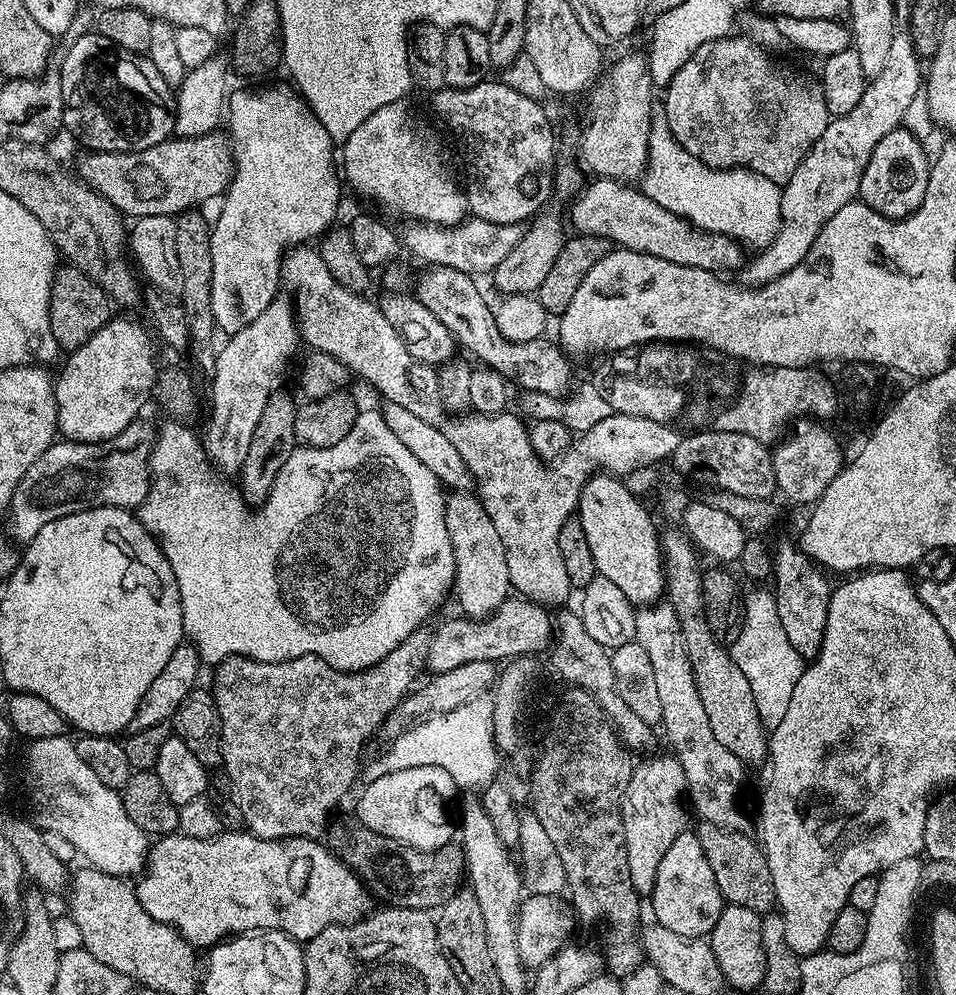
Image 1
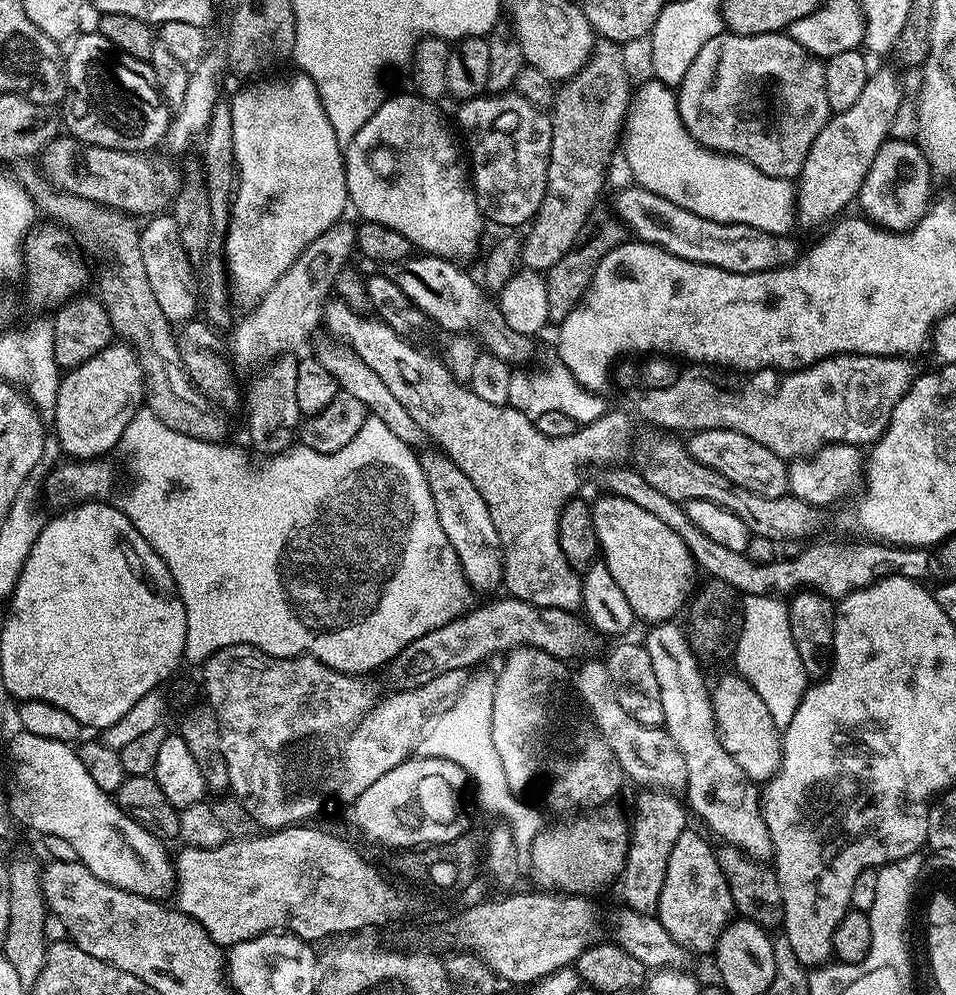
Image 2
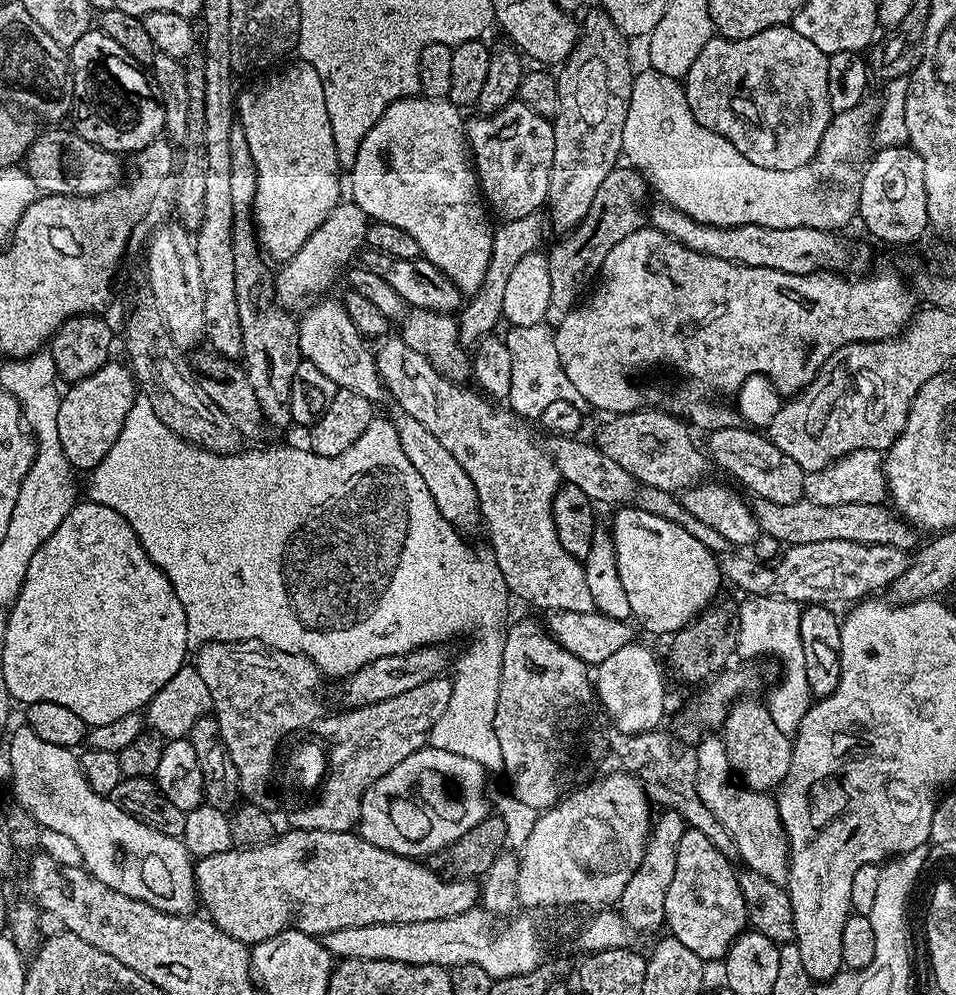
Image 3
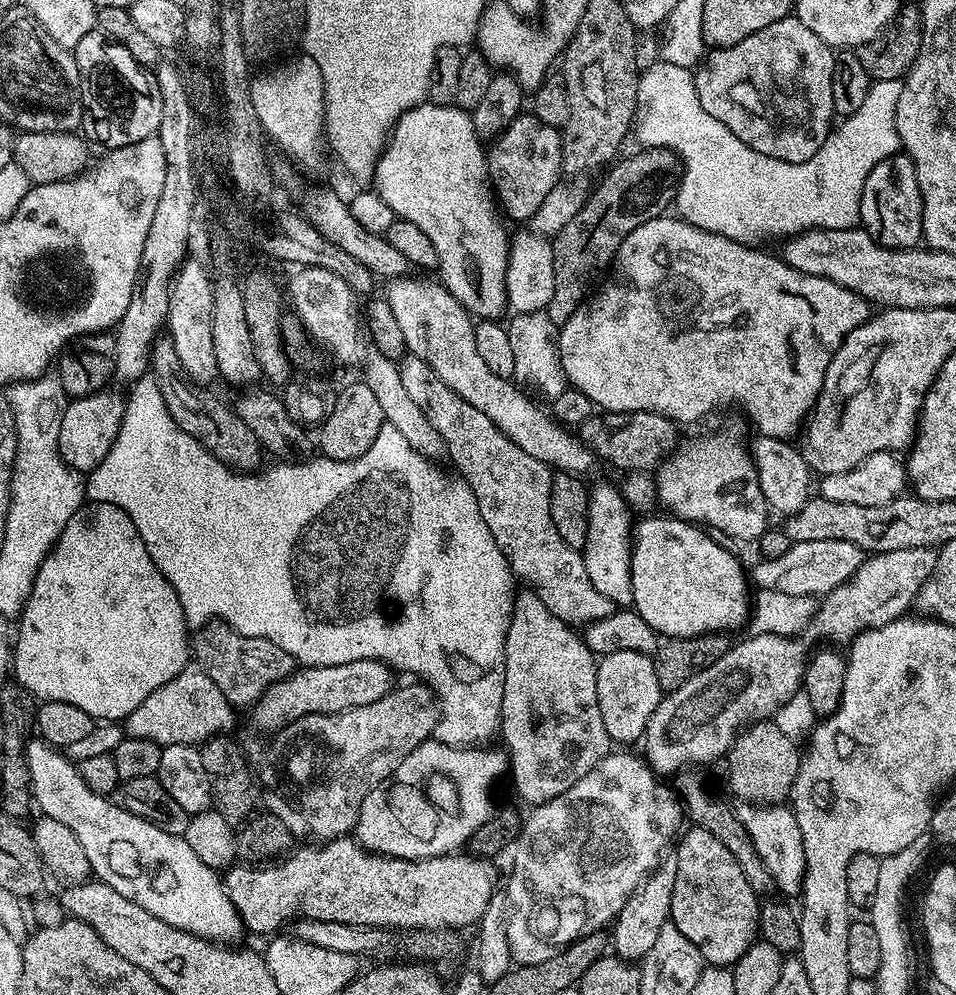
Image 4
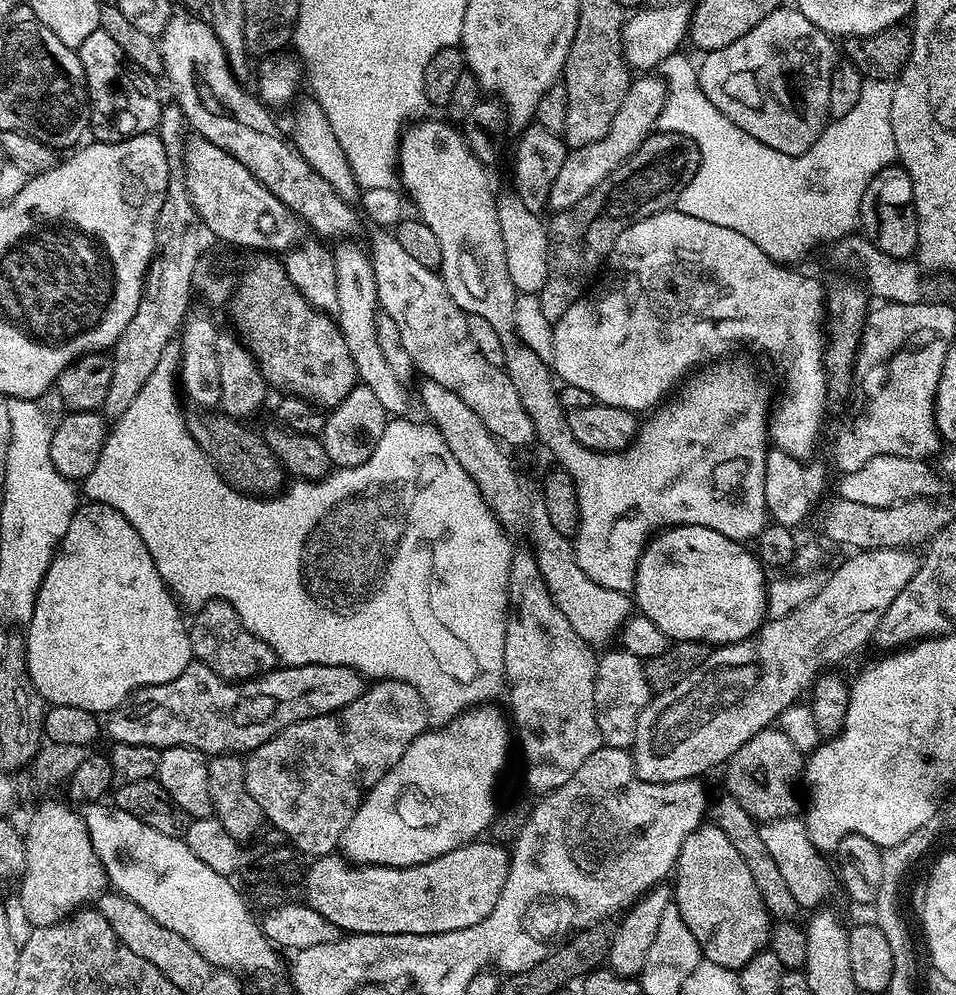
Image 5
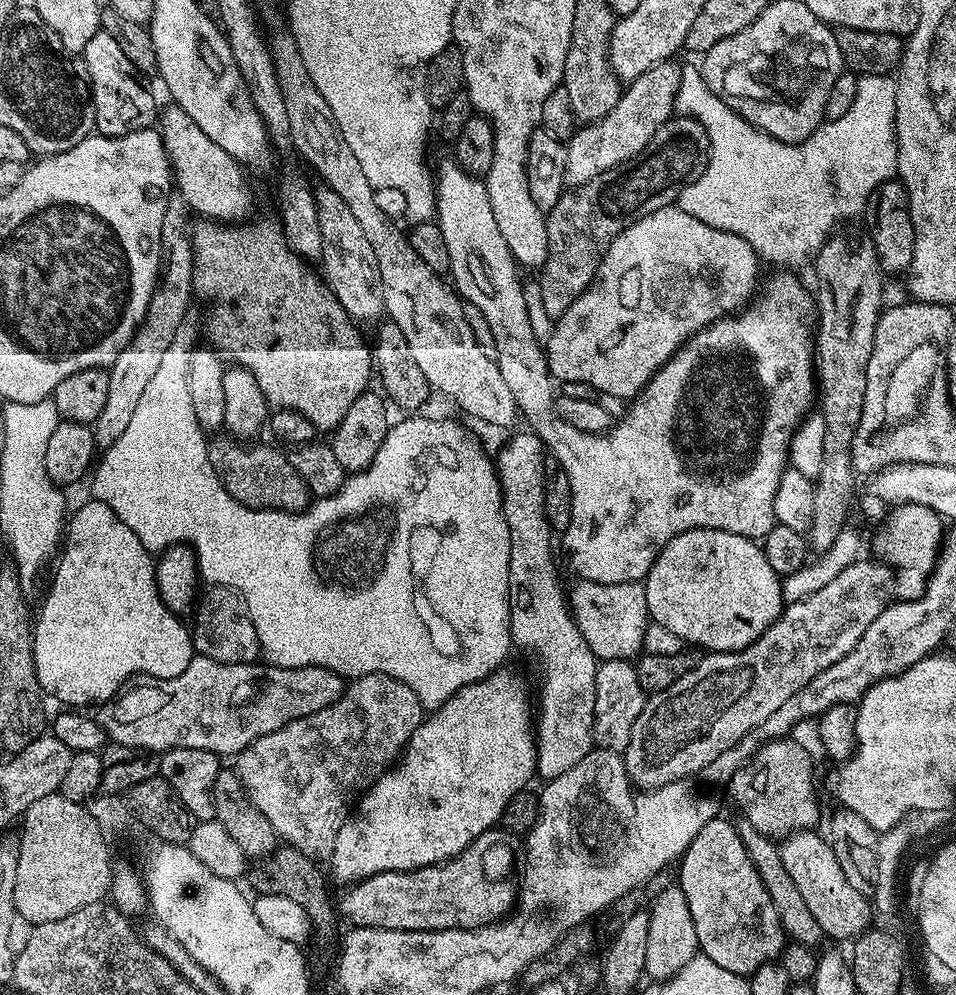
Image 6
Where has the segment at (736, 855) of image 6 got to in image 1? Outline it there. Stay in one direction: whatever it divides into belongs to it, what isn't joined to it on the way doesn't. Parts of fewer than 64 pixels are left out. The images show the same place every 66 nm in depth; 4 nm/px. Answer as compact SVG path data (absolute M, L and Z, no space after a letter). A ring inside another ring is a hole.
M695 831L678 834L670 850L666 850L665 857L658 864L658 878L654 882L650 903L656 915L653 916L655 923L666 926L666 930L674 930L674 934L695 940L711 937L714 922L718 922L726 901Z

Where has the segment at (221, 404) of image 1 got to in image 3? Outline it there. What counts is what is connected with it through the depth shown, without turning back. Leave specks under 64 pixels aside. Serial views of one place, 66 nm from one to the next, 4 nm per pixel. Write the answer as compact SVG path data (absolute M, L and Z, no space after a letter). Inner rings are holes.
M344 200L337 204L328 220L322 222L322 226L318 226L318 230L314 230L310 238L306 238L302 250L298 250L294 258L283 261L279 265L280 272L278 268L275 273L277 301L289 310L300 307L303 309L313 298L327 293L324 291L336 280L336 240L348 240L353 236L360 241L360 244L365 243L369 223L370 219L362 208L351 200Z

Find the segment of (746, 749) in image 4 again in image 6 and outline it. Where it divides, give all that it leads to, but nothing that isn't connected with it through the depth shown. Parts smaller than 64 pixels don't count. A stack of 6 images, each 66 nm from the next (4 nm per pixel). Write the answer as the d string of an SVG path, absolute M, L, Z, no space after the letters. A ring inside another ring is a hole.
M790 738L769 740L761 743L755 754L734 774L726 786L726 792L732 795L734 803L740 807L739 815L762 834L773 838L791 836L793 832L807 832L817 827L820 820L820 804L816 801L816 772L814 762L798 742Z

